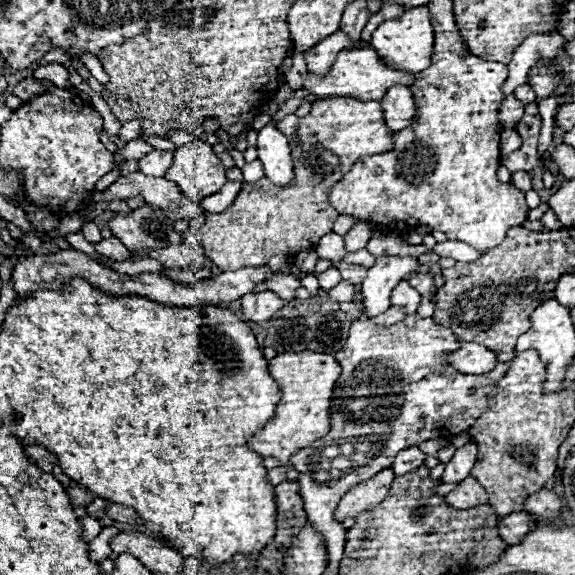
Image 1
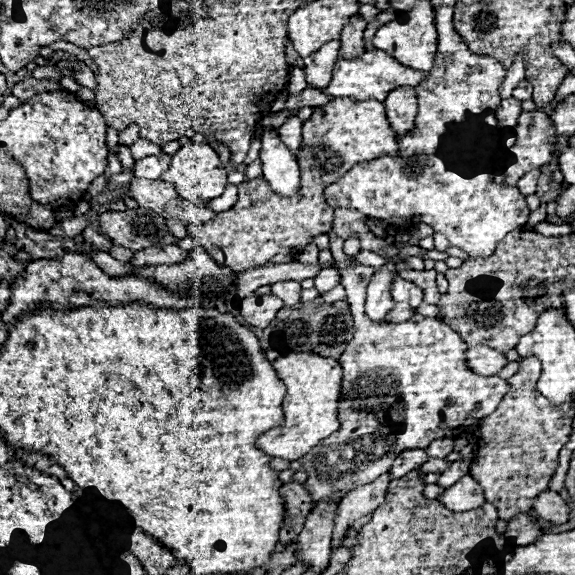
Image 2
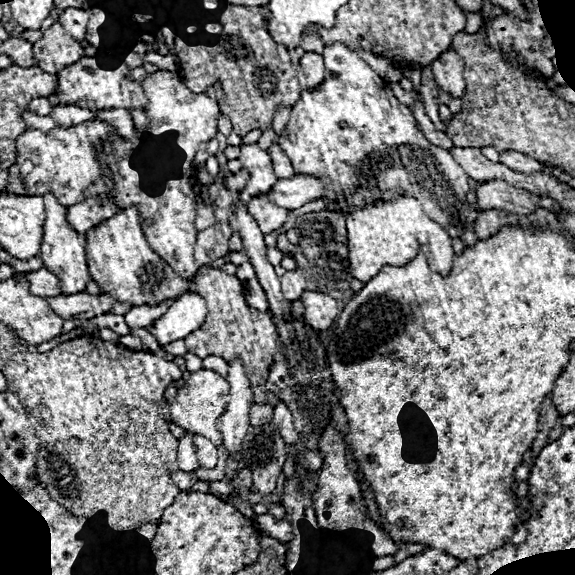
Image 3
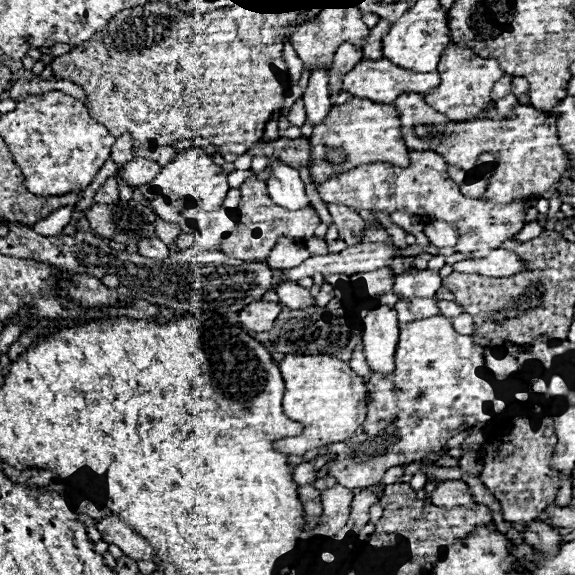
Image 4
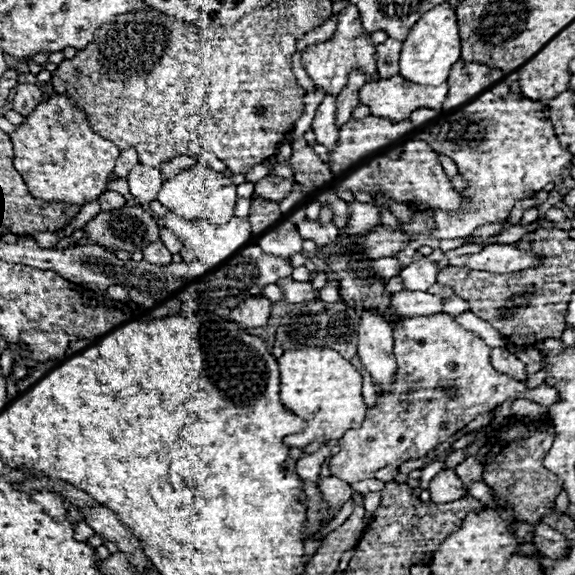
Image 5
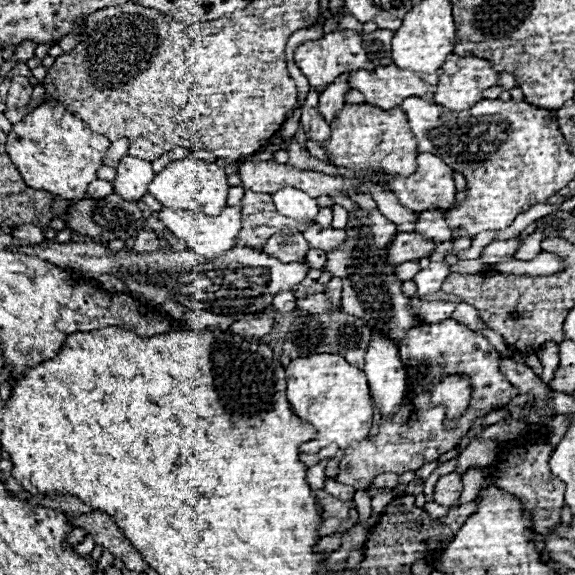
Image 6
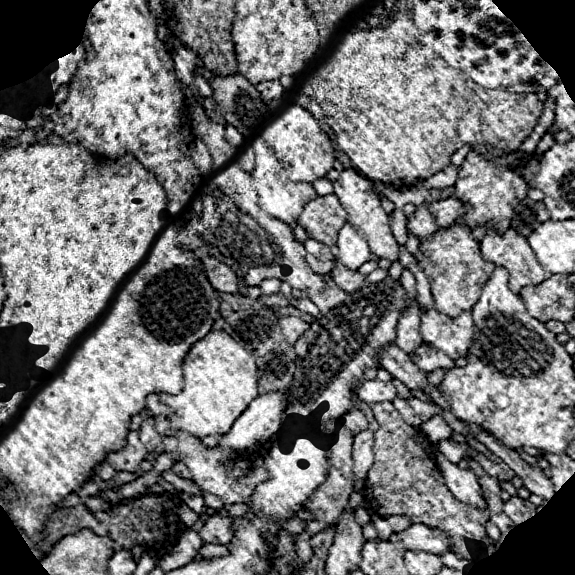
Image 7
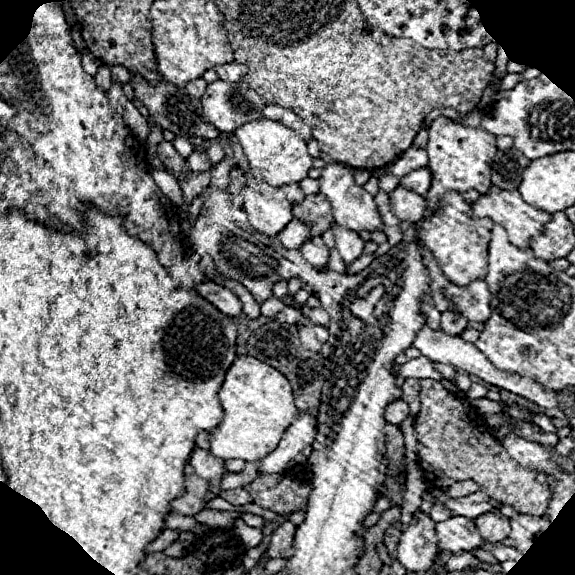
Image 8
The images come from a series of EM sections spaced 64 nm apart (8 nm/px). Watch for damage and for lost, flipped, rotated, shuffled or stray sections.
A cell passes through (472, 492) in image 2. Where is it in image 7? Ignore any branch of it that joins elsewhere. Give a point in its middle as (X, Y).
(218, 530)

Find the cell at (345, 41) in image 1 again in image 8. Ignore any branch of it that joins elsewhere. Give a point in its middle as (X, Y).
(407, 204)

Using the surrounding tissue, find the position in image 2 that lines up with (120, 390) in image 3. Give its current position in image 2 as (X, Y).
(227, 101)

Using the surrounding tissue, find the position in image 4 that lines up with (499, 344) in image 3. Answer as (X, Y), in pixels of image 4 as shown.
(183, 480)

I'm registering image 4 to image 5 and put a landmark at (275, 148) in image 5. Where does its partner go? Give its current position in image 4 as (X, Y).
(265, 135)

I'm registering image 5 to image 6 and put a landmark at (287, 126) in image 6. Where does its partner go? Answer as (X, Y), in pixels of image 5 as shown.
(297, 140)

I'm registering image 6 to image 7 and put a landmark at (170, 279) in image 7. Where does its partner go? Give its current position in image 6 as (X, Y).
(224, 373)

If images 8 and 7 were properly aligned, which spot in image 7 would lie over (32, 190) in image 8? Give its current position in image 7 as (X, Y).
(72, 137)

